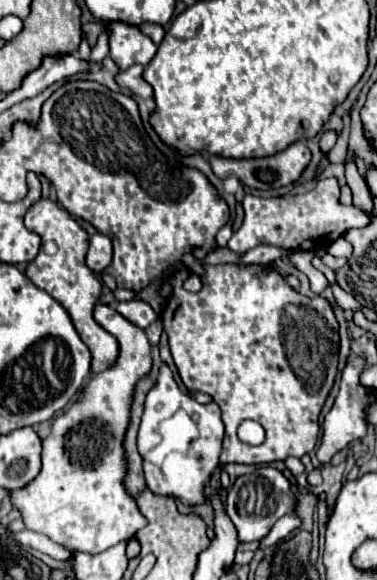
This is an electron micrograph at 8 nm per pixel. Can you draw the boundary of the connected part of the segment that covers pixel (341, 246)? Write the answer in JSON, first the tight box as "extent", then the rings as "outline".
{"extent":[327,238,353,258],"outline":[[[337,238],[335,242],[331,242],[331,246],[327,248],[329,254],[333,256],[343,256],[343,258],[351,258],[351,252],[353,252],[353,246],[345,240],[345,238]]]}

